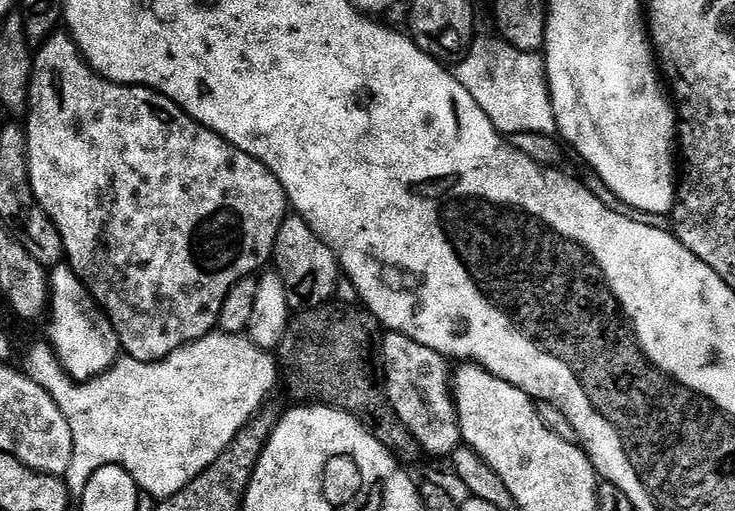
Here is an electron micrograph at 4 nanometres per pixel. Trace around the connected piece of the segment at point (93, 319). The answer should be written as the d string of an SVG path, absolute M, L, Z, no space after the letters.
M61 262L51 269L49 309L47 337L54 354L69 376L77 381L87 381L114 365L118 352L111 347L113 342L116 342L111 321L95 301L87 284L66 262Z

